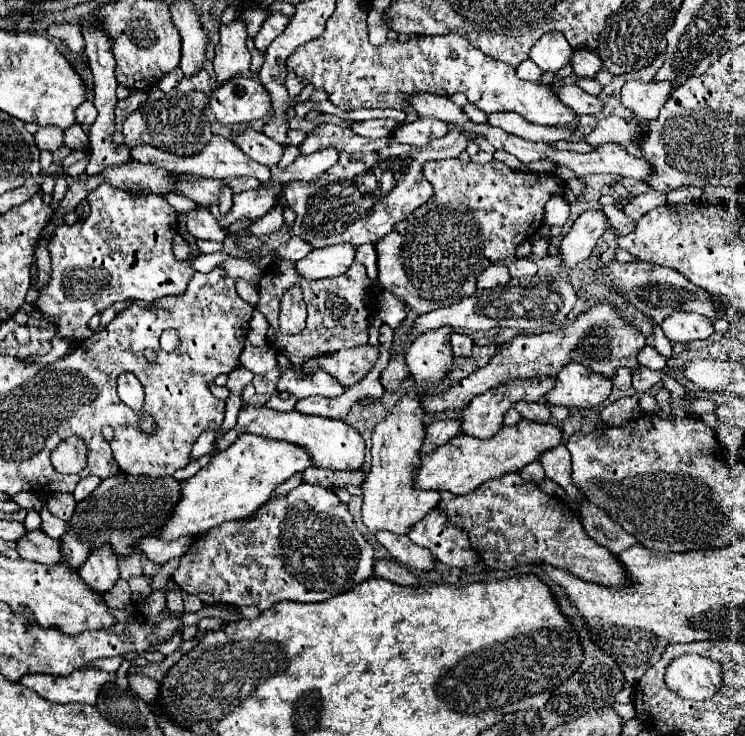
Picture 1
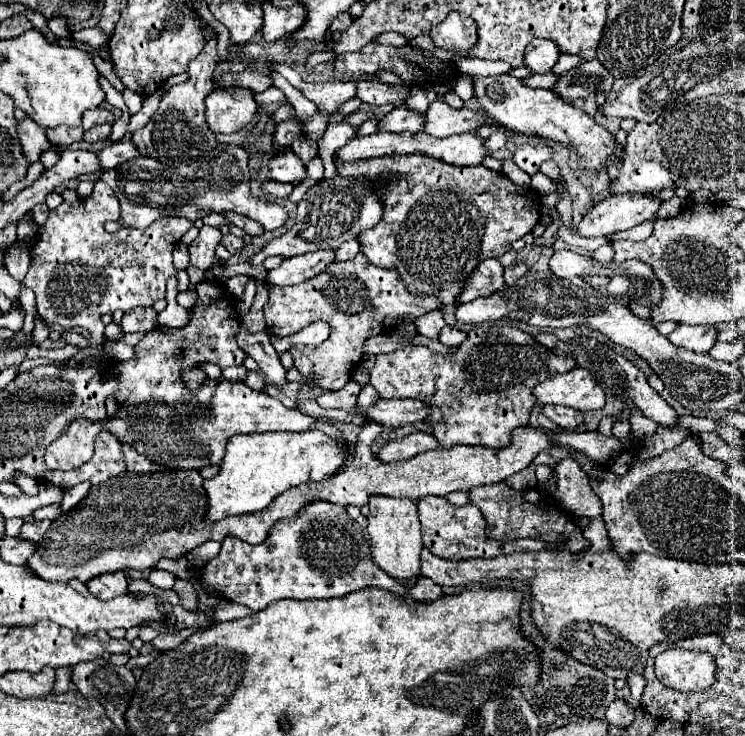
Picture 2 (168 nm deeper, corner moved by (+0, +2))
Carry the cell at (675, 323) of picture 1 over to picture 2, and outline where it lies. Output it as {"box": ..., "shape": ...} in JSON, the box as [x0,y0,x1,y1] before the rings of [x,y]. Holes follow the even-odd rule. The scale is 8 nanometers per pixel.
{"box":[668,326,718,354],"shape":[[[676,326],[676,330],[668,336],[668,340],[676,346],[682,346],[692,352],[706,354],[716,344],[718,332],[714,326]]]}

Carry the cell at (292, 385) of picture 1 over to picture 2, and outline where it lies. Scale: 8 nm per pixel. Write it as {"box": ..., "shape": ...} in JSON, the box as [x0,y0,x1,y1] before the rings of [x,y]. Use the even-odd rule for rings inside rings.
{"box":[236,324,286,384],"shape":[[[240,324],[240,332],[236,334],[236,340],[240,344],[240,348],[256,360],[256,364],[260,366],[260,370],[266,374],[266,378],[274,384],[284,384],[286,380],[286,370],[282,368],[276,350],[270,344],[270,338],[266,332],[258,332],[252,334],[246,330],[244,324]]]}

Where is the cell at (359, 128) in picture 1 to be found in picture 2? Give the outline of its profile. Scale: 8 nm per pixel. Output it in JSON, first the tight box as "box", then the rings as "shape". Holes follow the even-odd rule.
{"box":[380,106,426,132],"shape":[[[406,106],[394,108],[390,114],[386,114],[380,120],[380,128],[388,130],[388,132],[420,132],[424,130],[424,121],[426,113],[418,113]]]}

